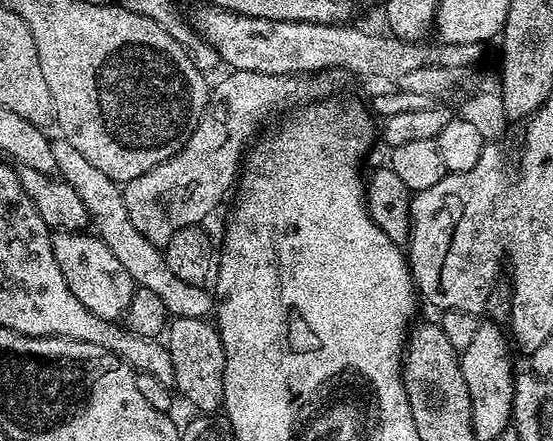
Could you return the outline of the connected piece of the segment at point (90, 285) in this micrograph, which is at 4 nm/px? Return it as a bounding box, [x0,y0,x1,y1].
[52,230,136,321]

